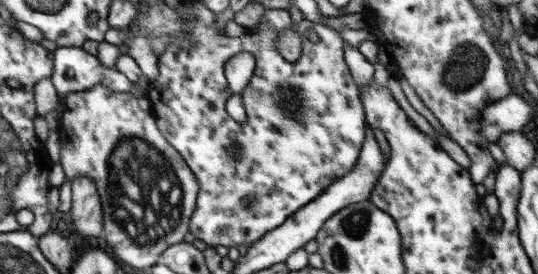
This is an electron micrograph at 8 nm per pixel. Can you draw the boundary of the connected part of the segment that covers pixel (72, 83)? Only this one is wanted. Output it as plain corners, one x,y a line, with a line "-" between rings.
63,47
56,48
53,51
53,57
55,61
55,69
53,75
50,77
51,88
57,92
57,96
60,99
60,105
54,108
52,111
49,111
45,114
45,119
48,123
48,127
51,130
60,129
62,112
63,112
63,103
65,97
70,93
75,92
86,92
96,86
104,86
110,90
110,92
131,92
135,83
130,81
123,73
120,73
116,68
107,68
103,66
99,59
87,53
83,48
77,47

